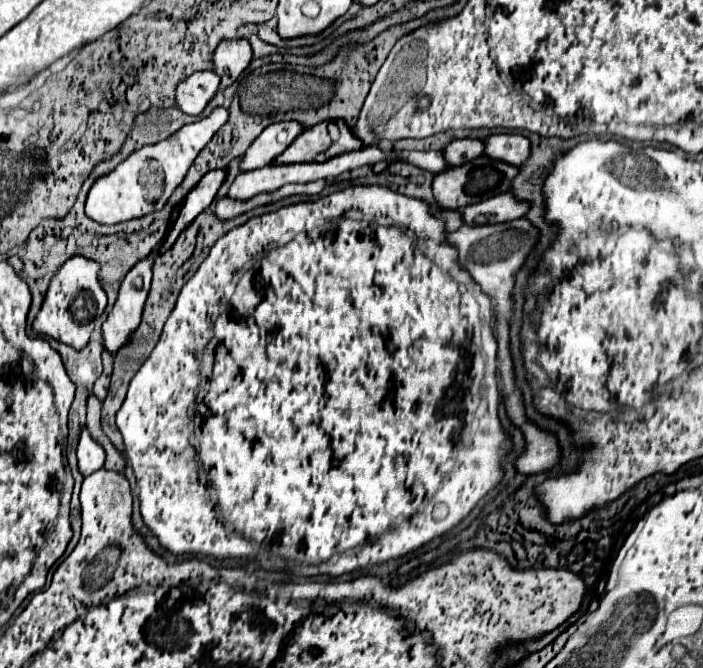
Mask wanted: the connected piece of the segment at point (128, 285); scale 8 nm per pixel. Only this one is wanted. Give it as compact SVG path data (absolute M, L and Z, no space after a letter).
M163 240L151 250L149 258L143 258L133 266L125 280L121 282L117 302L113 310L109 312L105 324L103 324L103 344L109 352L117 352L127 340L129 334L139 326L141 322L141 312L149 294L149 284L151 284L151 272L153 272L153 260L159 254Z

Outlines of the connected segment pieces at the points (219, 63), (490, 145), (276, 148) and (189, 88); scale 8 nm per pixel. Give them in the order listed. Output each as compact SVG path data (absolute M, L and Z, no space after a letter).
M247 38L221 40L213 52L213 70L221 78L221 88L227 88L251 62L251 46Z
M493 134L485 142L485 154L521 166L529 160L529 138L521 134Z
M293 120L269 124L263 130L263 134L259 134L259 138L245 152L243 162L241 162L241 170L245 172L245 170L263 168L263 166L271 164L279 154L283 154L283 150L289 148L289 144L303 130L305 130L305 126L301 126L301 122L293 122Z
M197 72L181 80L175 90L175 104L185 112L197 116L205 104L215 96L219 78L213 72Z

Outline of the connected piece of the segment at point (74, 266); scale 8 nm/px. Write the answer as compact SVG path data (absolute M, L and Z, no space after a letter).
M81 254L67 258L49 282L39 314L35 316L31 326L33 332L61 340L73 346L75 350L83 350L91 338L97 316L105 310L107 304L107 294L99 282L99 268L101 266L97 266L95 260L85 258Z

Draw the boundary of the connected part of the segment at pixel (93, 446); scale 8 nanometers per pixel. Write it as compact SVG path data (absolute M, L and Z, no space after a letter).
M83 428L81 438L79 438L77 460L79 460L79 472L83 476L89 476L95 470L103 468L103 462L105 462L105 450L89 436L87 428Z

